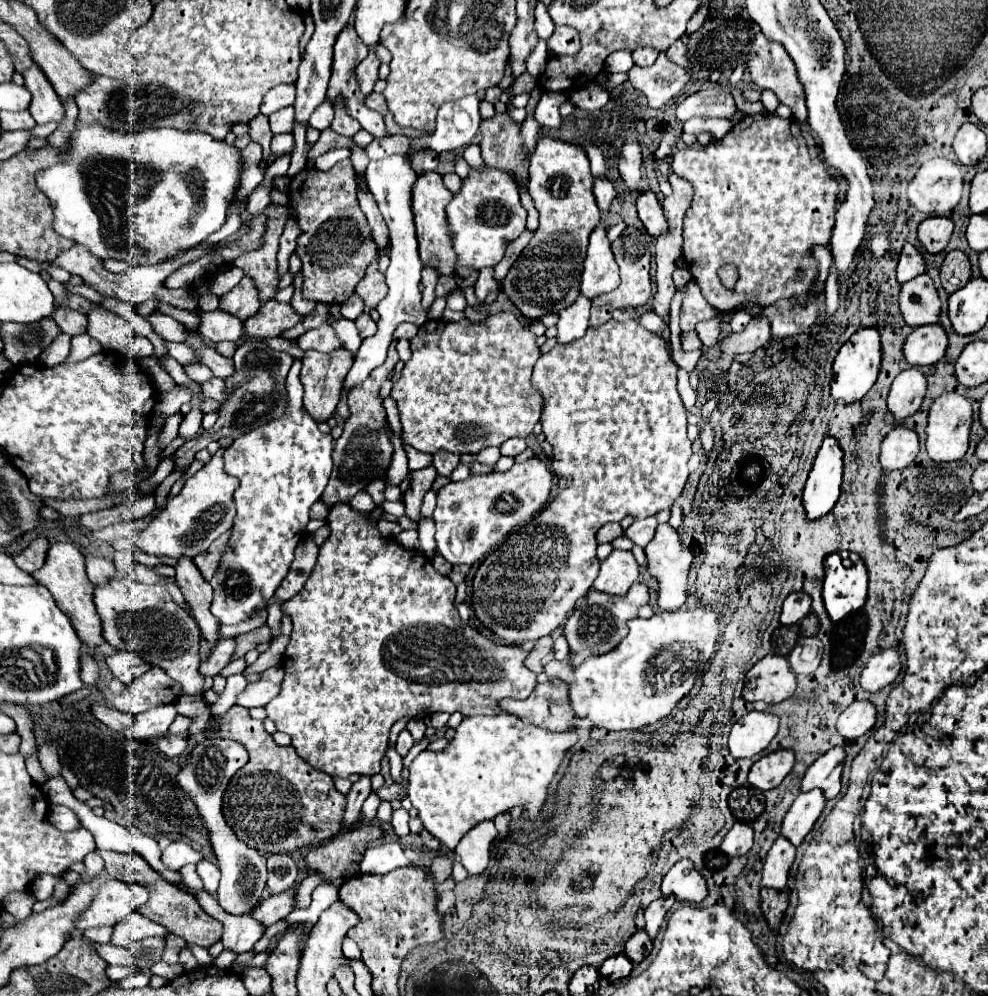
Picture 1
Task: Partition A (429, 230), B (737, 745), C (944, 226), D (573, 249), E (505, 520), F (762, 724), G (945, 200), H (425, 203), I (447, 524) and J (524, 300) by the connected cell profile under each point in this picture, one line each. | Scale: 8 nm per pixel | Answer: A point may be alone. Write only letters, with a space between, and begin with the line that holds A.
A H
B F
C
D J
E I
G

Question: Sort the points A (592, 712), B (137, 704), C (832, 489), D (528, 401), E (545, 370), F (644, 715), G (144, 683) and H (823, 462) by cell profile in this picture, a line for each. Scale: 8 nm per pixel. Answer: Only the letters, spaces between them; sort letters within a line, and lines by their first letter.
A F
B G
C H
D
E

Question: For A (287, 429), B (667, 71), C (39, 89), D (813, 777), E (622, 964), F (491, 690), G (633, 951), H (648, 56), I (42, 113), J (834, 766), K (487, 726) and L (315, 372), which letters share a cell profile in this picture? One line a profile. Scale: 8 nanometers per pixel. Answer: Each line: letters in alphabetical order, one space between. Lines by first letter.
A
B
C I
D J
E
F
G
H
K
L

